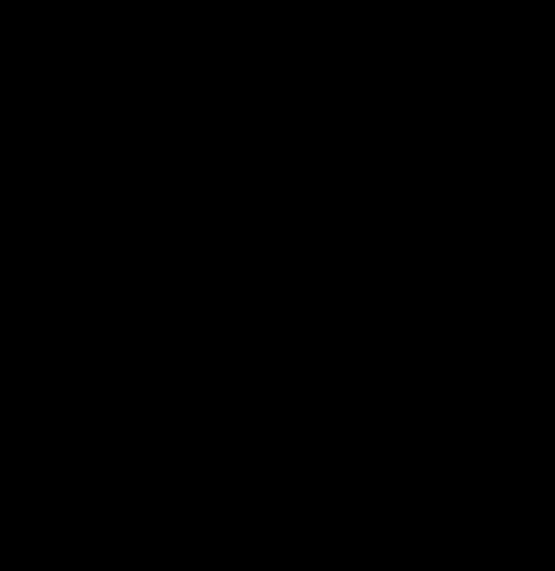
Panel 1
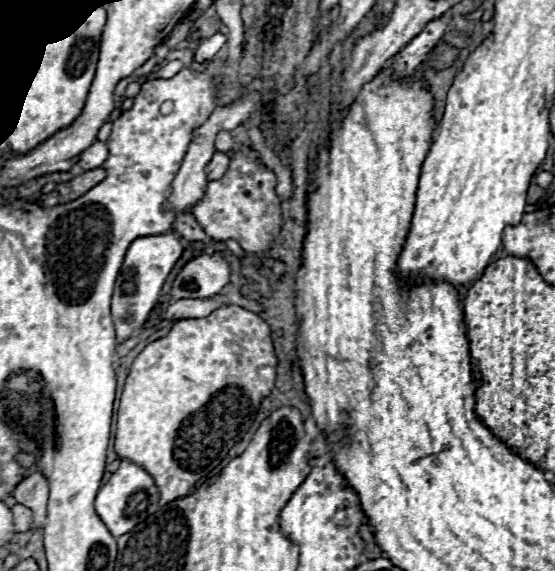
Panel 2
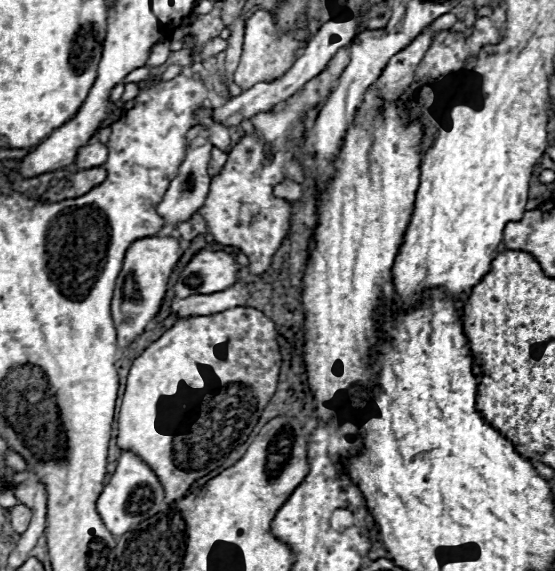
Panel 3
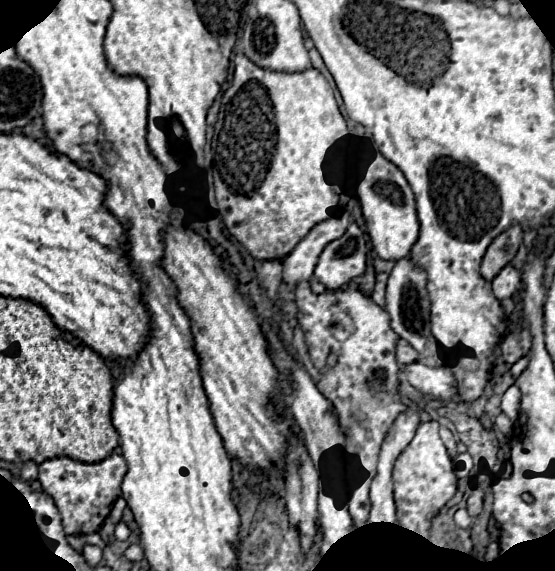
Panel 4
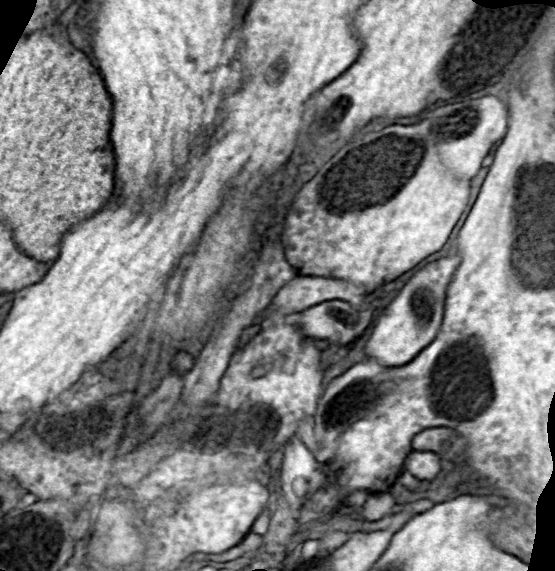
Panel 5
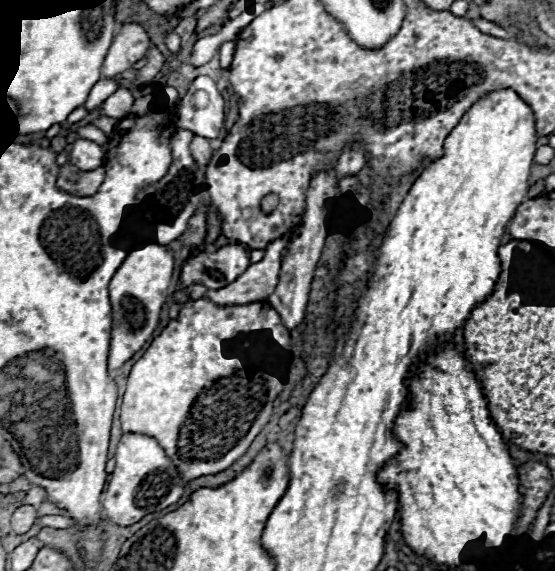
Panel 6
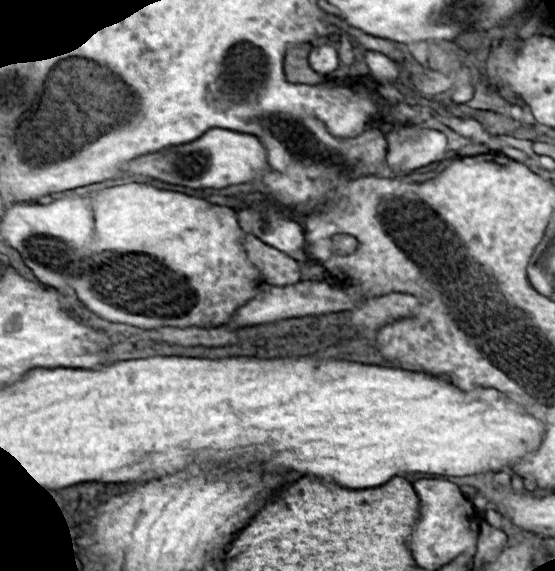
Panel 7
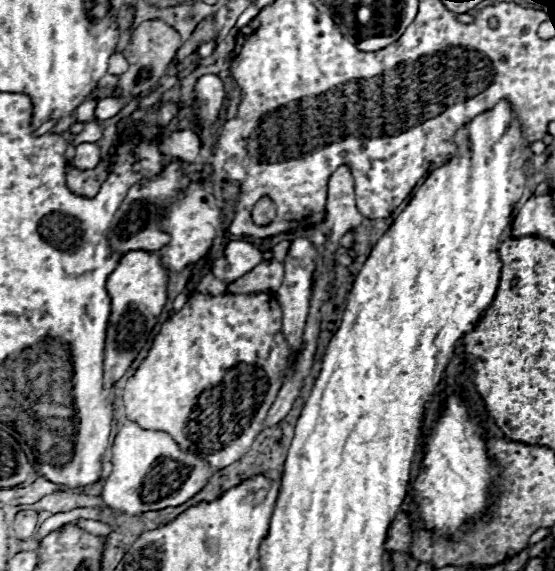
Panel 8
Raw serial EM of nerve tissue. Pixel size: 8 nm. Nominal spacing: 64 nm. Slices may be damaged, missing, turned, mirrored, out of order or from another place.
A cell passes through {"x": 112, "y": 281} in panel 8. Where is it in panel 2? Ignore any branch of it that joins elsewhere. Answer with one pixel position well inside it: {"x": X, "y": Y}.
{"x": 150, "y": 260}

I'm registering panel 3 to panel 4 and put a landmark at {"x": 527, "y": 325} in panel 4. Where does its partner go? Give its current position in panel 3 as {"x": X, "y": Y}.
{"x": 98, "y": 108}

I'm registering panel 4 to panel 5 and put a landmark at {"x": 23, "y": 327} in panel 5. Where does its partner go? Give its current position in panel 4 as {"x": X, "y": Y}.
{"x": 152, "y": 512}

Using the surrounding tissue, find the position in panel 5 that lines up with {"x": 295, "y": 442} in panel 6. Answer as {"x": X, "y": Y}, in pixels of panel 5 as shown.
{"x": 304, "y": 130}

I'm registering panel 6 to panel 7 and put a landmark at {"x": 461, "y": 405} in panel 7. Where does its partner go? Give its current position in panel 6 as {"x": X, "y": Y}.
{"x": 459, "y": 162}

